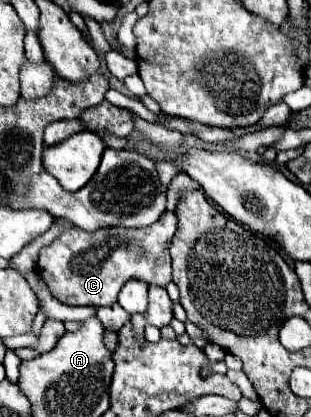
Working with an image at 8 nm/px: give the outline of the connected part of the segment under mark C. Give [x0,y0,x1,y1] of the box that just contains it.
[38,212,176,306]

